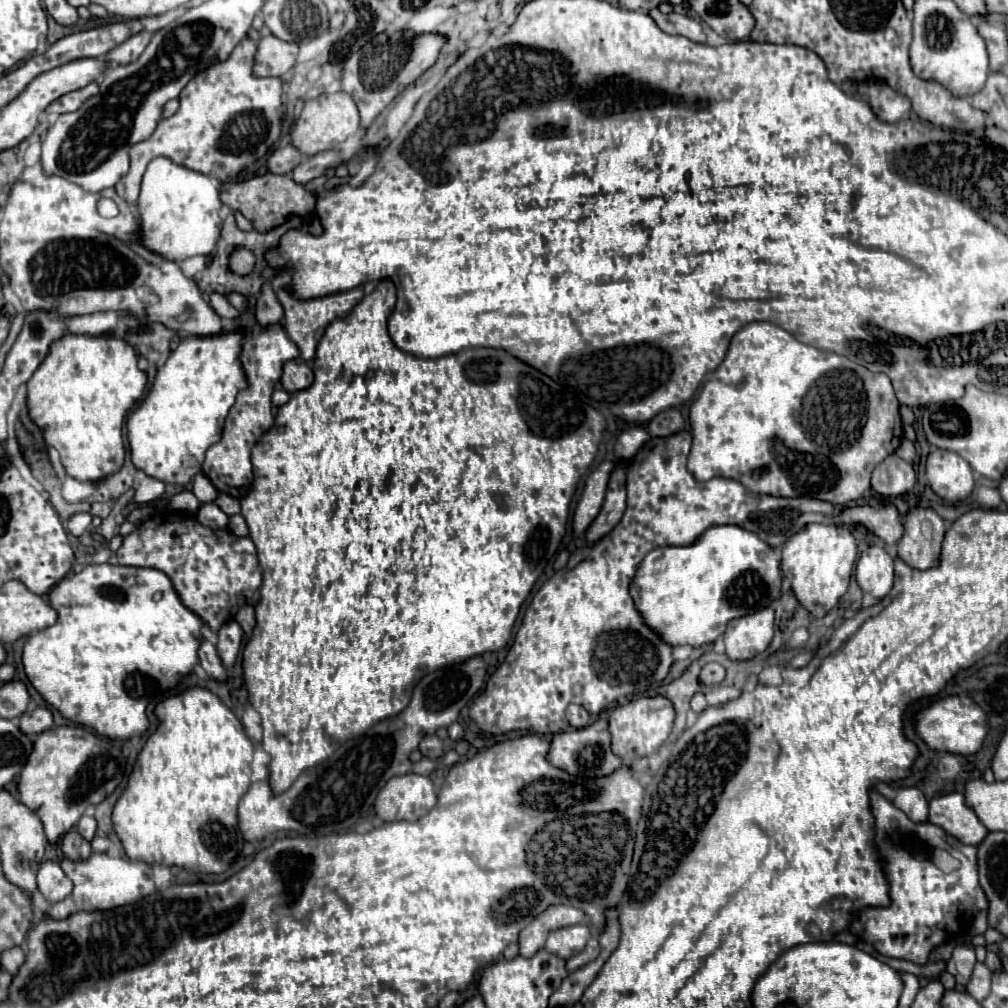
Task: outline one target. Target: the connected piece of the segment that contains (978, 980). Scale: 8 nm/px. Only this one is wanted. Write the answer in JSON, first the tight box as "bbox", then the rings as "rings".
{"bbox":[965,965,991,1001],"rings":[[[975,965],[973,975],[965,985],[965,991],[977,1001],[983,1001],[991,991],[991,971],[985,965]]]}

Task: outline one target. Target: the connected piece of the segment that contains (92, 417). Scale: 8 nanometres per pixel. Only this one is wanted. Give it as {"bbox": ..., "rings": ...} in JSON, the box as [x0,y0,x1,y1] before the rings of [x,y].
{"bbox":[27,335,147,481],"rings":[[[65,335],[55,341],[49,349],[49,355],[27,381],[27,409],[29,419],[41,429],[43,441],[49,447],[55,447],[61,457],[65,473],[77,481],[103,481],[117,473],[125,459],[125,447],[121,437],[123,421],[133,407],[133,403],[143,395],[147,375],[137,369],[135,349],[121,339],[103,339],[103,337],[77,337]]]}

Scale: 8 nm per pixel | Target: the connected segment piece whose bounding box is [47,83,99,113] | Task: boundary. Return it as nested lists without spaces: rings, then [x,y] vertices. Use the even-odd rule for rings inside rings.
[[[89,83],[87,87],[83,87],[79,91],[73,91],[73,93],[67,93],[63,97],[59,97],[57,101],[53,101],[47,107],[47,111],[49,113],[73,113],[83,105],[83,101],[95,97],[95,93],[99,93],[99,85],[97,83]]]

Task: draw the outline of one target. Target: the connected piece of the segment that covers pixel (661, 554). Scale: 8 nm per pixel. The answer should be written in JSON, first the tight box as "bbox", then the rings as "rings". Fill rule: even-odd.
{"bbox":[629,525,781,647],"rings":[[[713,525],[691,545],[665,545],[647,553],[629,591],[645,623],[655,629],[669,645],[701,647],[723,635],[725,625],[731,619],[765,609],[781,597],[781,561],[777,559],[775,547],[767,545],[759,535],[739,525]]]}

